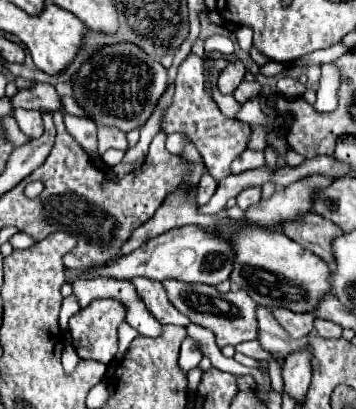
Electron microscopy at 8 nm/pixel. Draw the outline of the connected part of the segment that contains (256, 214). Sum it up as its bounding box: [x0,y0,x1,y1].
[244,175,332,229]

